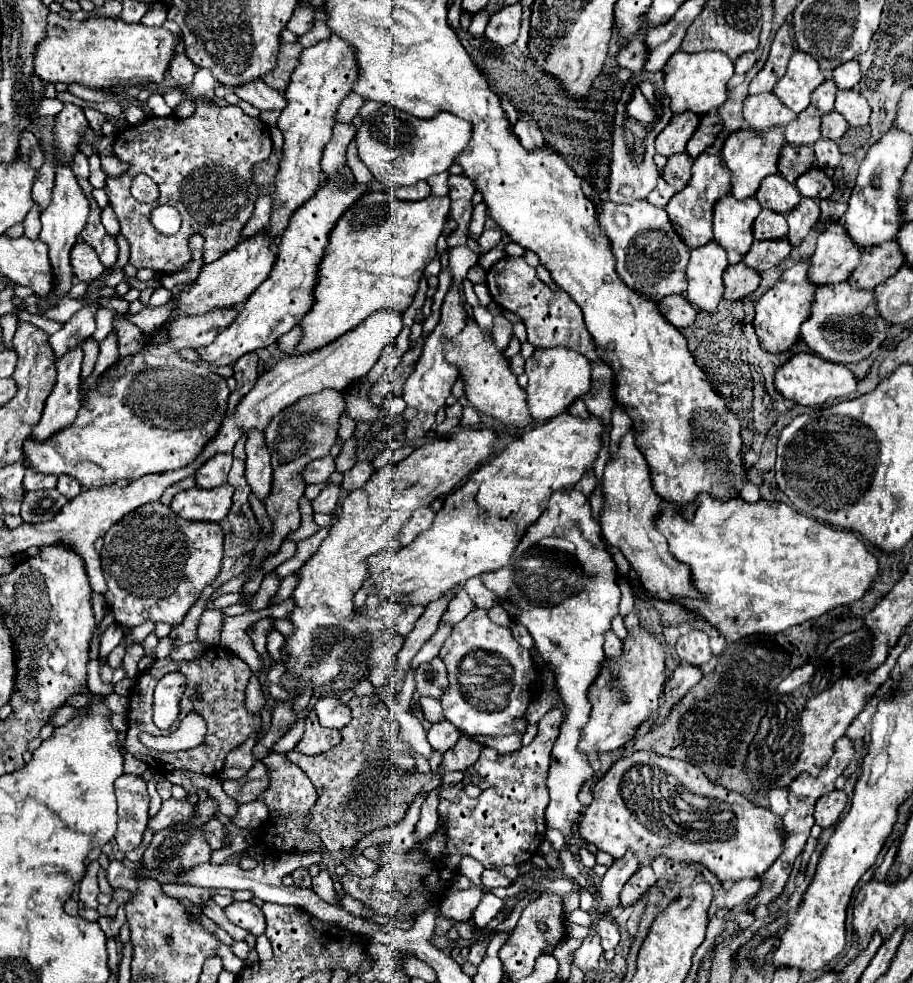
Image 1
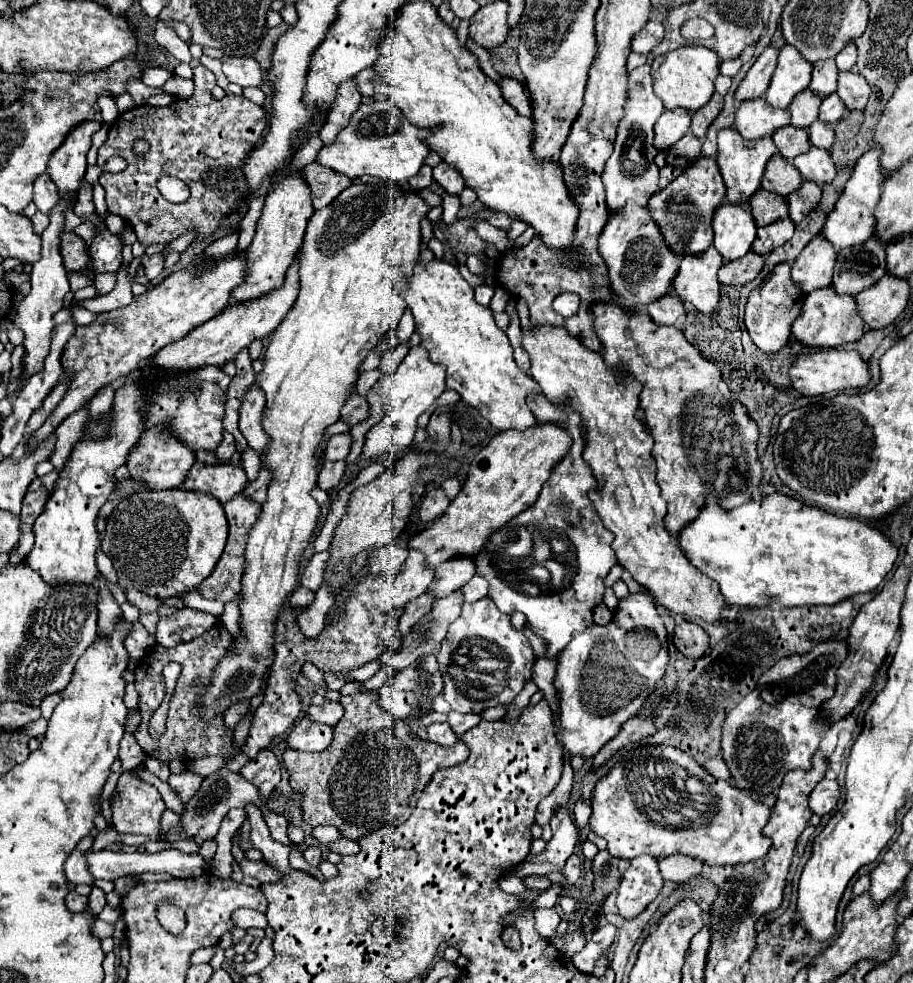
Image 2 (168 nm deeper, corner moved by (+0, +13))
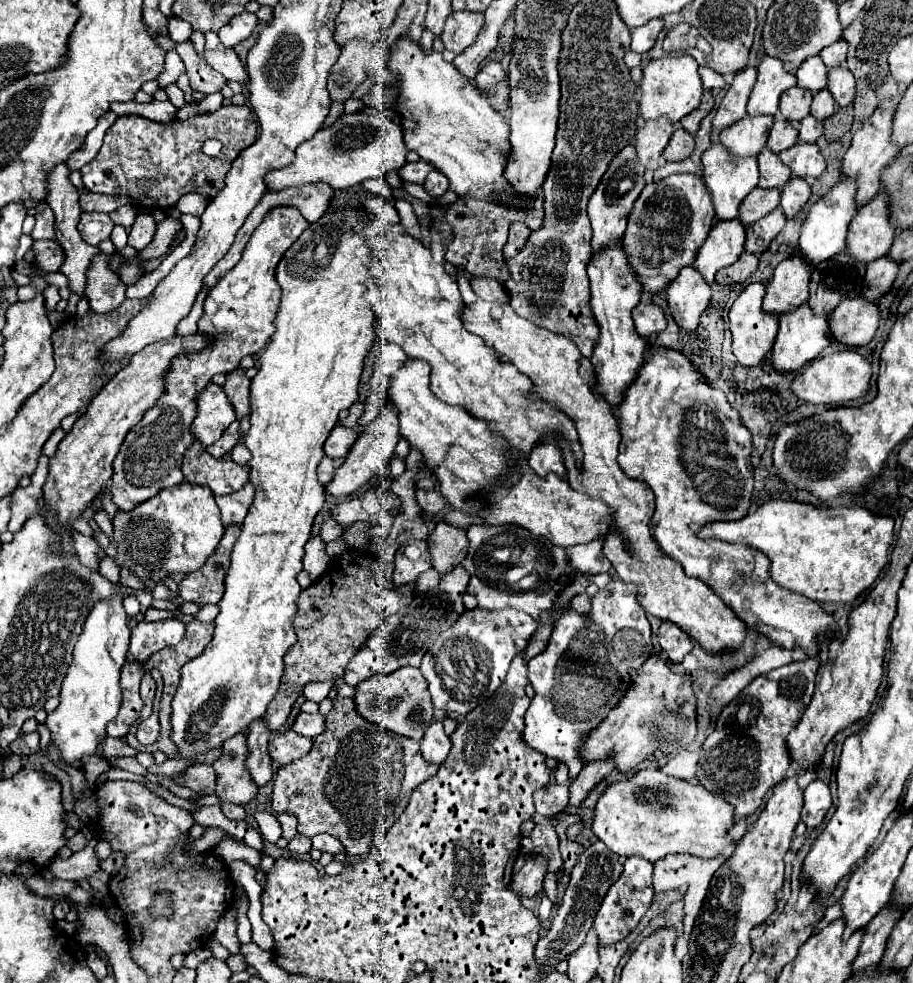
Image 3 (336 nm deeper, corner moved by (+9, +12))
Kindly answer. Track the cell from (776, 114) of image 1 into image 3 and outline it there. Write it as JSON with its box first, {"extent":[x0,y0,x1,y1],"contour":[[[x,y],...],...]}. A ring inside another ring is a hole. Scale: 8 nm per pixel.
{"extent":[719,116,773,156],"contour":[[[745,116],[737,124],[725,128],[719,134],[719,142],[735,156],[757,156],[767,144],[767,132],[773,124],[773,116]]]}

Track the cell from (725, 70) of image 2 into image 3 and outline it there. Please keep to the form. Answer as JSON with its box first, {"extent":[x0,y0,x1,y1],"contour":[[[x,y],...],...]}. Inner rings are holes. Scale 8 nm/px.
{"extent":[699,68,725,90],"contour":[[[699,68],[699,76],[703,82],[705,90],[713,90],[713,88],[723,88],[725,80],[721,74],[715,74],[711,68]]]}

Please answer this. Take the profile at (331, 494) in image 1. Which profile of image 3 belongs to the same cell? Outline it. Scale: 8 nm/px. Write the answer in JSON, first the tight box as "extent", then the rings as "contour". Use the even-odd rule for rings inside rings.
{"extent":[317,456,343,486],"contour":[[[325,456],[325,458],[319,462],[319,468],[317,468],[317,478],[319,478],[319,482],[321,482],[323,486],[327,486],[329,480],[333,478],[335,470],[337,470],[341,464],[343,464],[341,458],[329,458],[329,456]]]}

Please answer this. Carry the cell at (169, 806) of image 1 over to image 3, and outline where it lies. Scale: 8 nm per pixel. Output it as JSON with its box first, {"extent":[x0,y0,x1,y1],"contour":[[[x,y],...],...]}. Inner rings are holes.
{"extent":[175,764,217,794],"contour":[[[197,764],[197,766],[189,768],[189,772],[185,772],[185,778],[177,776],[175,782],[179,786],[187,786],[187,788],[201,792],[201,794],[215,794],[217,774],[213,772],[211,764]]]}

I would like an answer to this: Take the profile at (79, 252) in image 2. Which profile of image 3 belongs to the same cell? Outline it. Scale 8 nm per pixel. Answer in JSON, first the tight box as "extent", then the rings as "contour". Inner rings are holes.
{"extent":[31,240,63,272],"contour":[[[35,240],[31,250],[35,254],[35,264],[43,272],[57,272],[59,266],[63,264],[61,246],[57,242],[53,242],[53,240]]]}

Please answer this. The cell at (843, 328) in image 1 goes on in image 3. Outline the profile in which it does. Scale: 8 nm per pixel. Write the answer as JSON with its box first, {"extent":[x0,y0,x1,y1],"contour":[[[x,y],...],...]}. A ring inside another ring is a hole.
{"extent":[769,304,833,372],"contour":[[[803,304],[779,318],[779,334],[771,348],[769,364],[777,372],[795,372],[795,370],[801,370],[805,364],[809,364],[811,360],[815,360],[829,344],[833,344],[833,340],[831,340],[831,332],[829,332],[827,314],[815,316],[811,312],[811,308],[807,304]]]}

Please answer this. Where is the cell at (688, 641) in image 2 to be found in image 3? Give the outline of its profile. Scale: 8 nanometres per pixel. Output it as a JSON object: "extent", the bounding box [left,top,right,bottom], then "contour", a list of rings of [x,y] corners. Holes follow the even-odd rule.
{"extent":[657,622,693,662],"contour":[[[663,622],[657,640],[671,662],[681,662],[685,654],[693,650],[693,640],[673,622]]]}

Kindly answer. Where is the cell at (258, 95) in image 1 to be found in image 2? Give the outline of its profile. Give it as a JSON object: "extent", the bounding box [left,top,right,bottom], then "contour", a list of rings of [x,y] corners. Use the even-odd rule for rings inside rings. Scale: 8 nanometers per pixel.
{"extent":[222,57,262,87],"contour":[[[226,57],[222,63],[222,71],[230,83],[240,87],[260,87],[262,71],[254,57]]]}

